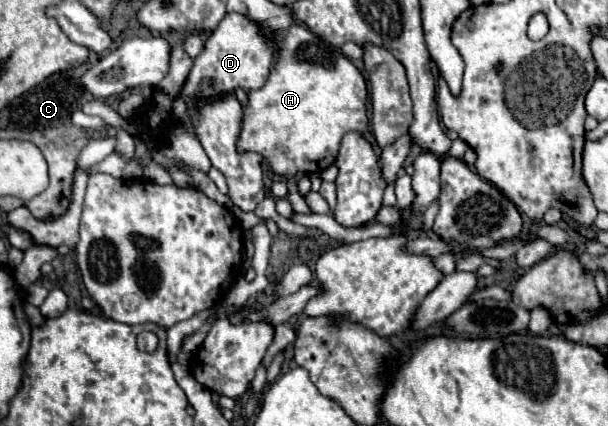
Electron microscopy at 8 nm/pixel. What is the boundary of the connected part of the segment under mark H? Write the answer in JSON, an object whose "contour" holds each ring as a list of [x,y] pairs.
{"contour":[[[293,26],[283,40],[267,84],[259,90],[249,92],[249,106],[243,108],[243,114],[245,122],[239,138],[241,152],[251,150],[263,154],[271,168],[285,178],[293,178],[297,170],[303,170],[307,174],[321,172],[335,162],[341,138],[347,132],[367,132],[367,82],[357,66],[347,56],[343,56],[339,48],[329,46],[305,26]]]}

